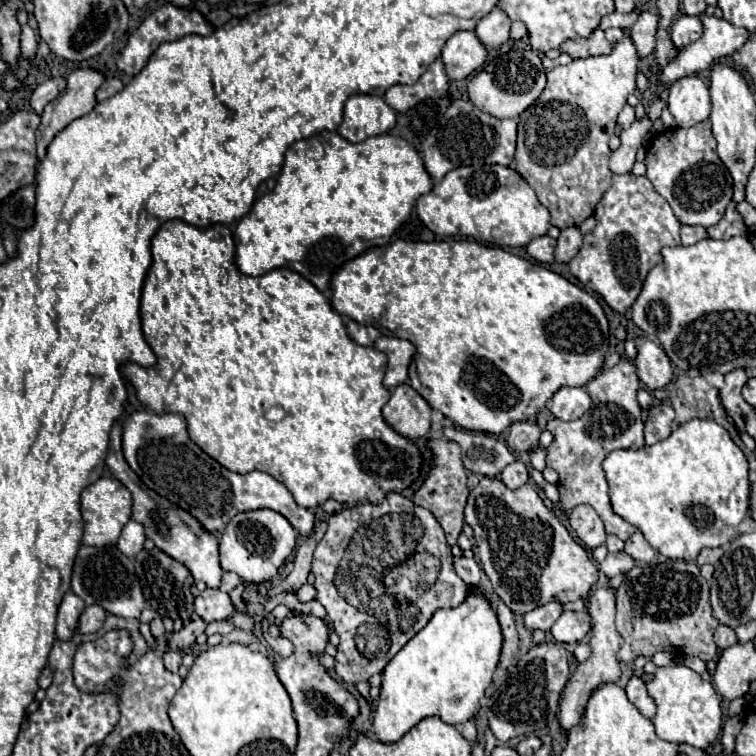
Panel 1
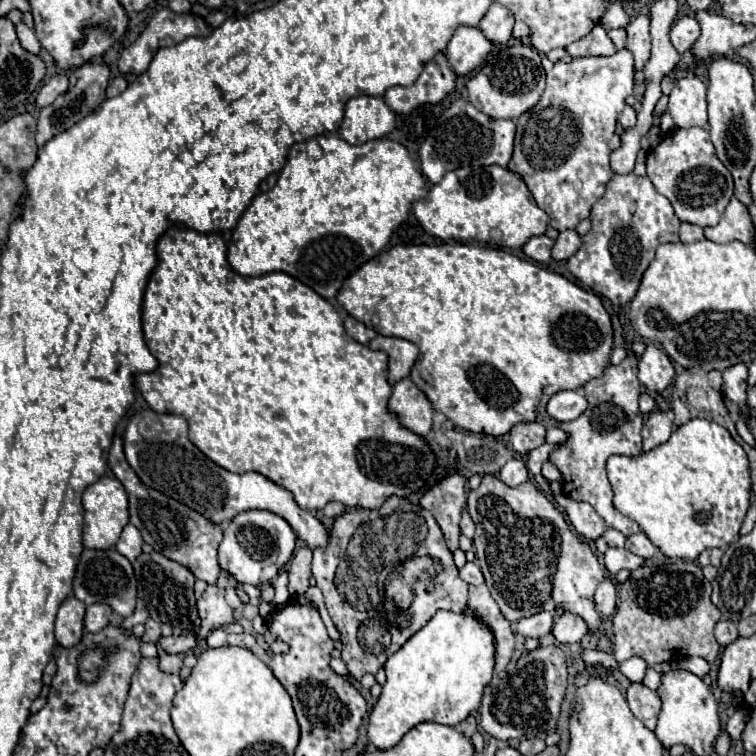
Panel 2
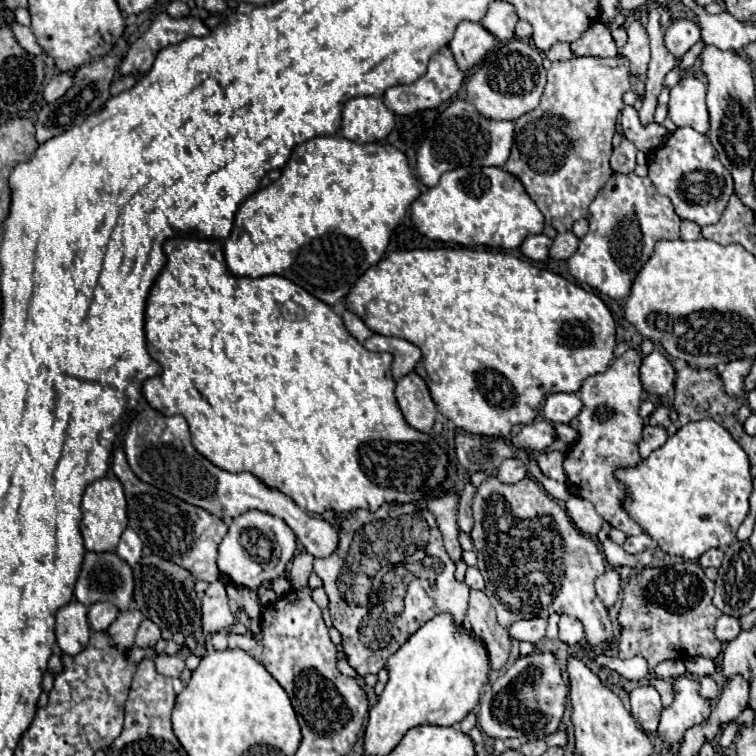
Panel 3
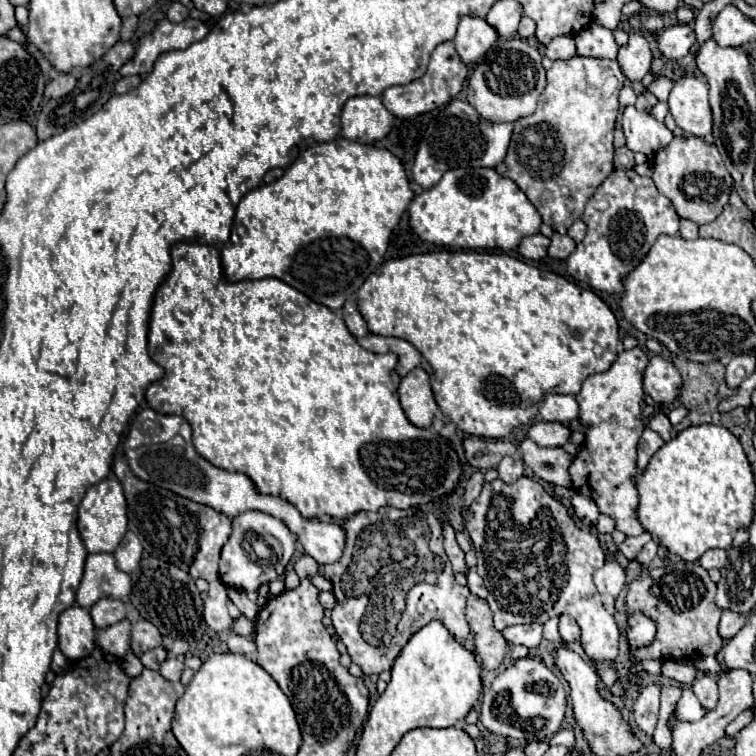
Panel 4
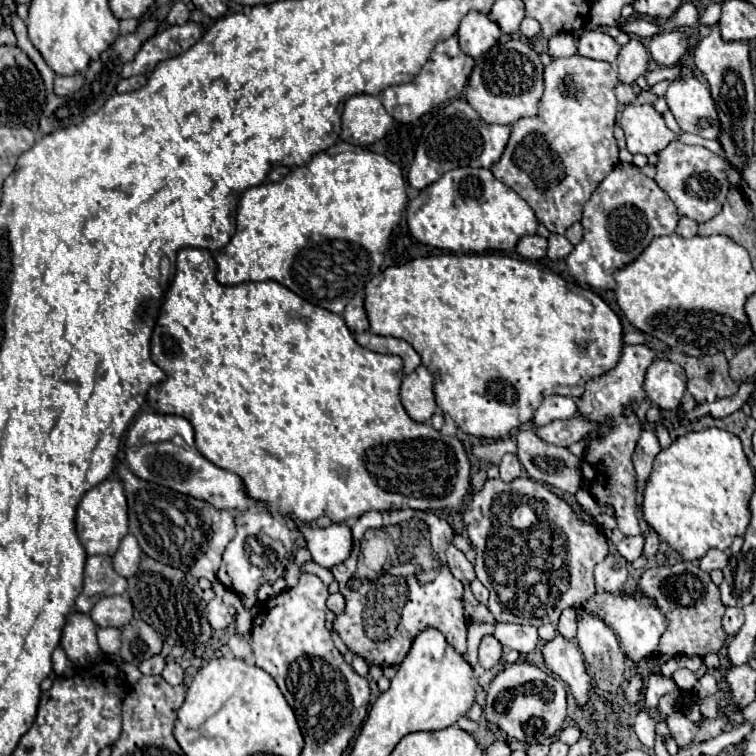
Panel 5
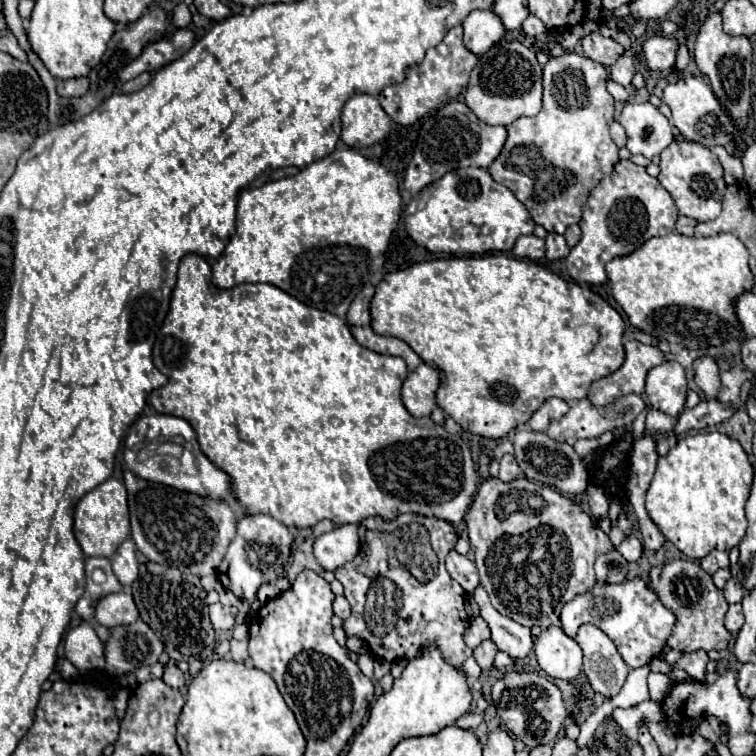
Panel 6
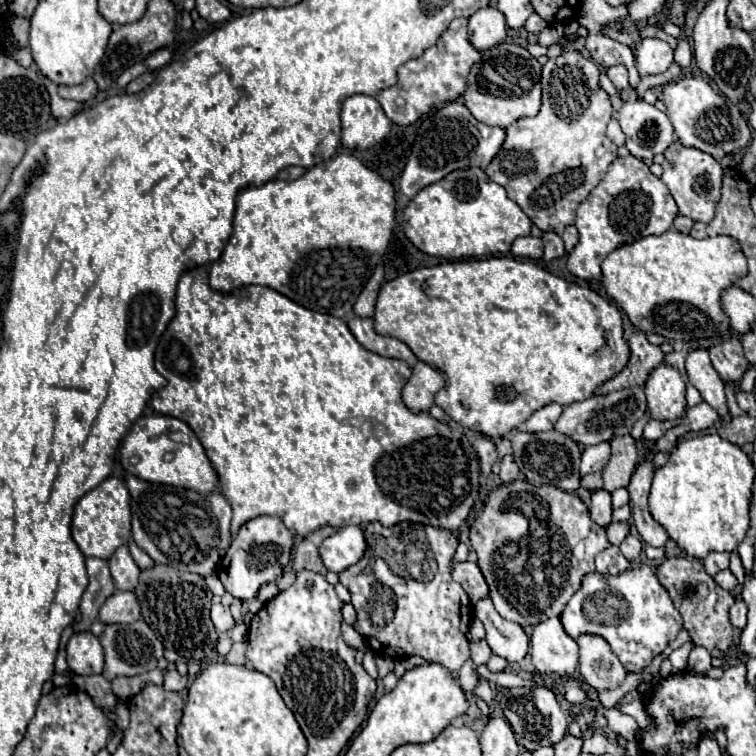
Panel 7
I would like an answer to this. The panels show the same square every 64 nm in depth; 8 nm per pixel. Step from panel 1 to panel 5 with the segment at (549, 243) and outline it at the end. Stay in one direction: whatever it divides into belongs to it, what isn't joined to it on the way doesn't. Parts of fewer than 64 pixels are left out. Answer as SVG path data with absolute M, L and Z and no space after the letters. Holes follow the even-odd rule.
M522 236L516 244L516 252L526 260L540 260L546 256L546 238L542 236Z

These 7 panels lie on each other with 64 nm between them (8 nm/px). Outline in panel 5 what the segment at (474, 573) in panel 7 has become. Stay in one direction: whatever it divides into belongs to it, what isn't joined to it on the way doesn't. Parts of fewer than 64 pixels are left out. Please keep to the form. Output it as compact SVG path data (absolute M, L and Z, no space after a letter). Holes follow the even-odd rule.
M448 546L446 550L446 560L448 560L448 568L452 572L454 578L458 578L464 586L470 586L472 580L476 580L474 574L474 564L456 548L456 546Z

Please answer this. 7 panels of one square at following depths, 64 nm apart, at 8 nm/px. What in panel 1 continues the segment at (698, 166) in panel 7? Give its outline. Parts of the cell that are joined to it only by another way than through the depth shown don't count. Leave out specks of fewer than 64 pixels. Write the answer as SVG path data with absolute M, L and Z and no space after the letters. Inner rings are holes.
M710 122L660 132L652 140L644 162L648 166L648 180L654 184L656 192L666 198L682 224L710 228L720 222L732 200L732 176L724 162L716 156Z

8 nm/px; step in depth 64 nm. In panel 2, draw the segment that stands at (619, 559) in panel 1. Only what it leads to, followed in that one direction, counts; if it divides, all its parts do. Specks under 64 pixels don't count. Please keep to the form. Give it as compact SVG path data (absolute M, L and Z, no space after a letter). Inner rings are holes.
M608 546L606 554L604 554L604 566L612 572L612 574L618 574L622 568L628 568L628 570L636 570L640 566L644 566L644 558L632 554L632 552L625 548L613 548Z

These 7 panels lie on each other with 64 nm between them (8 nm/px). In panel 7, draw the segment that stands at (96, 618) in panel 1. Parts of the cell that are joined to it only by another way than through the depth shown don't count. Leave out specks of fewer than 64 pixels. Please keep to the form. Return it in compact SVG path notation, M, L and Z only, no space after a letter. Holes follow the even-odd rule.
M116 592L100 608L100 620L104 624L132 624L140 618L140 604L134 592Z

